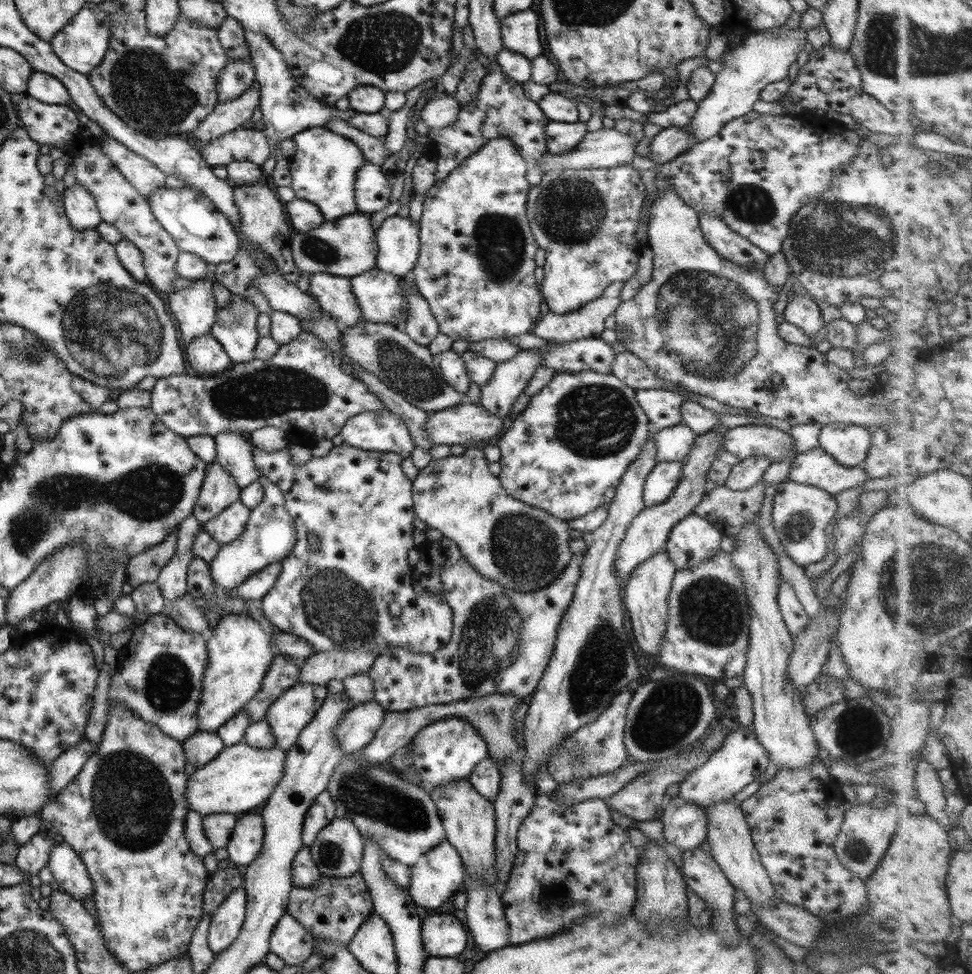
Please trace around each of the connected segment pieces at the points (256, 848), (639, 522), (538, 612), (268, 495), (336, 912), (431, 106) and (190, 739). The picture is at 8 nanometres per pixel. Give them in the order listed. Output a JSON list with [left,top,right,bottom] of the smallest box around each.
[[225,813,264,868],[615,430,722,583],[367,537,581,712],[208,475,296,597],[286,873,371,944],[420,93,458,130],[182,731,224,770]]

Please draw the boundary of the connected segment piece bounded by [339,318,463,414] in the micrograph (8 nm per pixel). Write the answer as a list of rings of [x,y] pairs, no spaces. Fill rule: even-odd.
[[[362,318],[353,326],[340,332],[339,343],[343,355],[351,363],[365,369],[365,372],[378,378],[387,388],[400,394],[409,404],[428,414],[458,405],[463,394],[453,390],[439,378],[438,371],[431,365],[431,356],[427,347],[414,344],[402,330],[391,328],[387,324],[373,324]]]

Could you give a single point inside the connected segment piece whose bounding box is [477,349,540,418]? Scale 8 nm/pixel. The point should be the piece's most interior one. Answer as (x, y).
(510, 378)

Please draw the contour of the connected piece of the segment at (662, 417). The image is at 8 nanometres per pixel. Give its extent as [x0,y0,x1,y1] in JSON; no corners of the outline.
[634,388,684,430]

